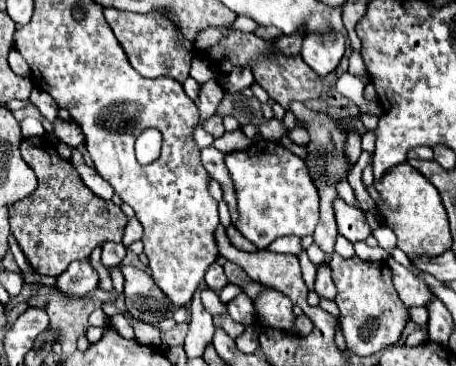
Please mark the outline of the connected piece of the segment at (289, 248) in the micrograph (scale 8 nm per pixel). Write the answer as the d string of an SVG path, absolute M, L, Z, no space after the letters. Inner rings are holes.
M283 236L283 238L277 238L275 242L271 242L269 250L271 252L285 252L285 254L299 256L303 252L303 246L301 246L299 238L295 238L295 236Z

